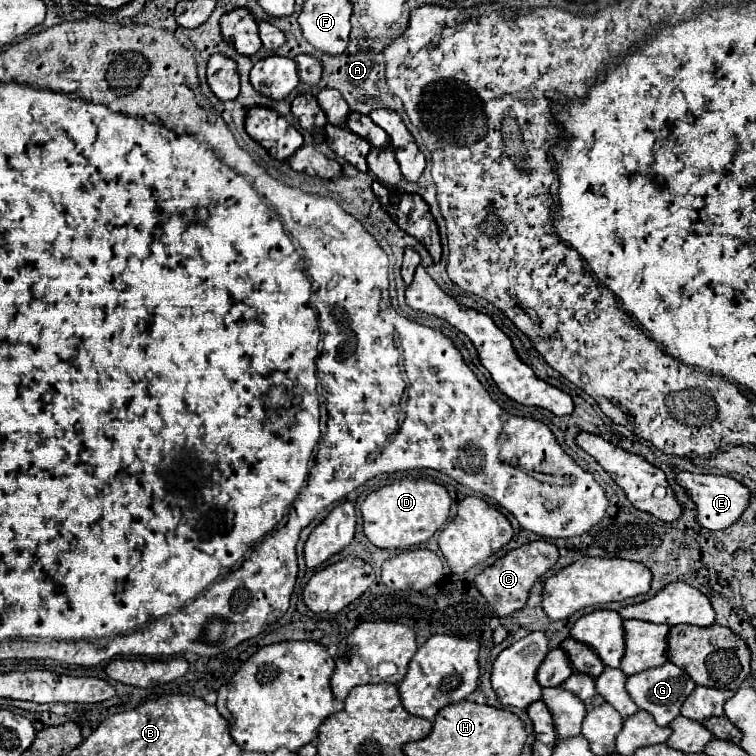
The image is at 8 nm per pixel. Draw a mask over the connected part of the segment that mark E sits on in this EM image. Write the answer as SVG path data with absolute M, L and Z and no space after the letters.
M681 471L681 473L677 475L677 483L679 483L683 489L687 489L687 493L689 493L689 495L693 497L693 501L697 503L697 521L699 521L705 529L711 529L711 531L727 529L727 527L733 525L733 523L743 515L743 511L749 507L749 499L751 499L749 489L747 489L743 483L739 483L737 479L733 479L733 477Z

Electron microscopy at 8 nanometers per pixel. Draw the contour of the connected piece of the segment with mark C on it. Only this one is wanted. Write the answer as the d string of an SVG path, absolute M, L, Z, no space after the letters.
M535 541L535 543L523 545L519 549L513 549L505 557L497 559L481 575L475 577L475 585L483 593L487 603L495 609L495 613L499 617L505 617L505 615L511 615L513 611L521 609L527 603L527 597L529 597L529 591L531 591L533 583L539 577L543 577L557 563L557 559L559 559L559 551L553 543Z

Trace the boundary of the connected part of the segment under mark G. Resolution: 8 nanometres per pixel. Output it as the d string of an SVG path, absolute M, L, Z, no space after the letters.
M665 663L665 665L657 667L657 669L647 669L643 673L631 675L627 679L627 691L629 691L631 699L635 701L635 705L639 709L649 711L655 717L655 721L659 723L659 727L669 725L679 715L679 709L681 709L683 701L691 695L693 689L695 689L693 679L673 663Z

